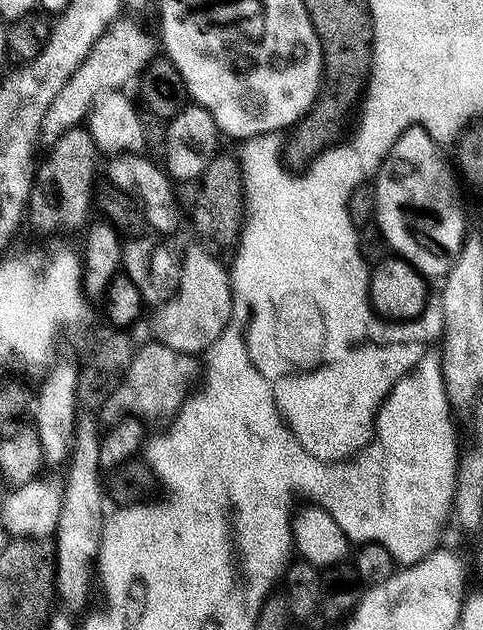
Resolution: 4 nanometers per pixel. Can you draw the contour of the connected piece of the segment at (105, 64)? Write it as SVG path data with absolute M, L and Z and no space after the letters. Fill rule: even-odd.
M119 18L106 29L100 39L94 43L92 50L88 54L88 58L84 58L84 62L76 70L76 74L72 74L68 78L68 82L64 86L64 90L60 90L60 94L56 94L56 98L52 98L52 106L48 106L48 110L44 114L44 122L40 133L40 140L43 145L49 146L55 144L60 138L60 134L64 134L70 128L79 127L89 117L90 109L95 100L103 95L104 90L118 90L126 84L130 79L133 81L145 69L151 60L155 59L154 44L156 48L156 40L149 36L146 32L141 32L136 25L130 24L126 28L125 19Z

